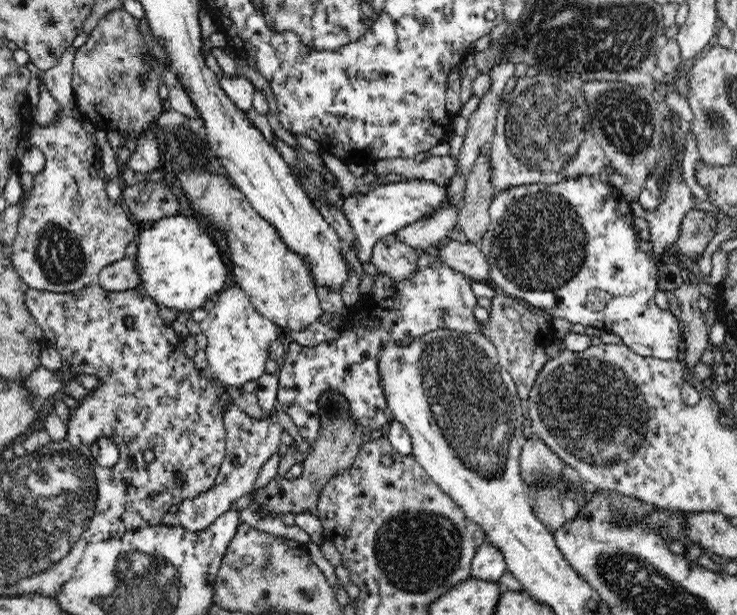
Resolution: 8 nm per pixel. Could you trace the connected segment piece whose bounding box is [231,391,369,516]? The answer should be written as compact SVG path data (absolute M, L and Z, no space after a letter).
M326 391L318 399L318 414L321 420L321 431L319 437L311 444L308 455L303 461L303 473L292 481L280 477L278 474L261 489L256 489L242 495L231 506L231 510L243 512L251 505L258 503L263 505L270 512L280 516L285 514L300 514L308 511L315 514L316 505L320 489L325 482L328 482L333 476L344 472L352 466L361 445L363 445L369 435L364 434L364 429L356 425L356 421L350 415L350 403L342 393L336 391Z

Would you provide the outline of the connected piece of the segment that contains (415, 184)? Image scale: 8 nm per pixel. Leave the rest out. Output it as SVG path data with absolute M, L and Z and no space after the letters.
M402 179L397 182L376 185L374 190L367 194L360 195L355 192L350 194L345 198L341 211L356 233L359 248L356 256L363 263L370 262L374 245L378 240L400 228L414 224L422 217L431 215L436 209L447 207L450 203L447 200L445 186L440 186L431 180Z

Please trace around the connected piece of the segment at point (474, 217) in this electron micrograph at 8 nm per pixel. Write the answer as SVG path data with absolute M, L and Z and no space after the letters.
M488 148L468 172L462 203L459 205L460 230L467 242L479 245L489 224L489 206L496 194L491 185L490 154Z

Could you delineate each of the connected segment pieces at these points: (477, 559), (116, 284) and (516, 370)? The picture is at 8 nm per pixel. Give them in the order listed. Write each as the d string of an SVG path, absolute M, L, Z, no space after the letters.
M486 542L472 558L472 577L488 582L498 582L507 572L507 565L500 549Z
M136 257L123 258L99 271L96 283L110 292L125 291L139 287L142 277L138 273Z
M502 292L492 298L488 310L490 319L480 322L481 333L496 347L499 363L510 373L518 386L518 396L528 398L540 369L551 358L544 353L551 341L555 340L550 318Z

